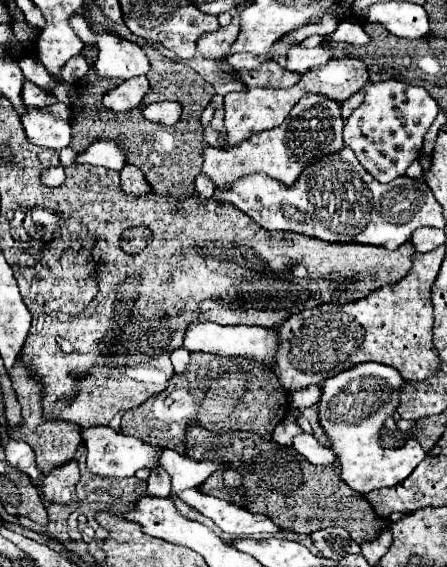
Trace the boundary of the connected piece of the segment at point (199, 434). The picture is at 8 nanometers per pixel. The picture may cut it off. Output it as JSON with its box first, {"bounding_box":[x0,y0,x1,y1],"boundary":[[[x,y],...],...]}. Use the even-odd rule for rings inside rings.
{"bounding_box":[186,427,386,543],"boundary":[[[190,427],[186,443],[210,443],[210,447],[208,445],[186,447],[186,455],[190,459],[194,461],[214,459],[222,463],[222,467],[214,471],[214,475],[210,475],[210,479],[206,479],[206,483],[202,483],[198,491],[210,493],[214,489],[226,489],[224,479],[222,479],[224,471],[226,469],[240,471],[242,475],[240,491],[244,493],[248,511],[268,515],[282,529],[292,529],[296,533],[310,535],[322,527],[336,525],[336,527],[344,527],[356,543],[362,543],[366,539],[374,539],[376,533],[382,527],[386,527],[386,523],[378,519],[378,515],[374,513],[366,497],[350,495],[350,487],[340,479],[338,467],[318,469],[312,463],[308,463],[302,455],[298,455],[292,447],[282,447],[274,441],[260,437],[254,431],[214,435],[212,431],[204,427]],[[278,471],[282,473],[288,471],[288,477],[284,479],[280,487],[274,485],[274,475],[278,475]]]}

